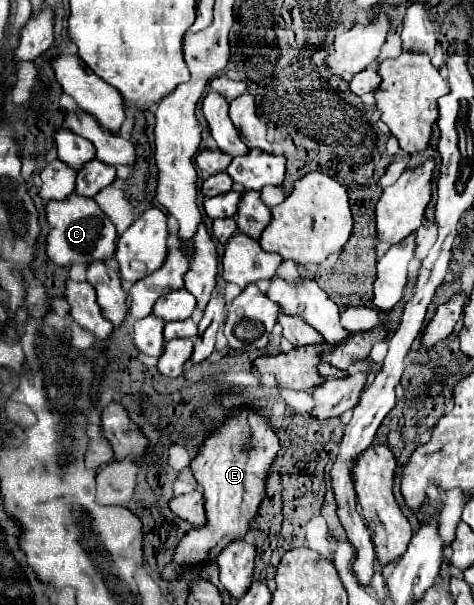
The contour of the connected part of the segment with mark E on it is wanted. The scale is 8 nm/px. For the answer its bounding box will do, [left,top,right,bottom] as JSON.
[161,408,279,580]

